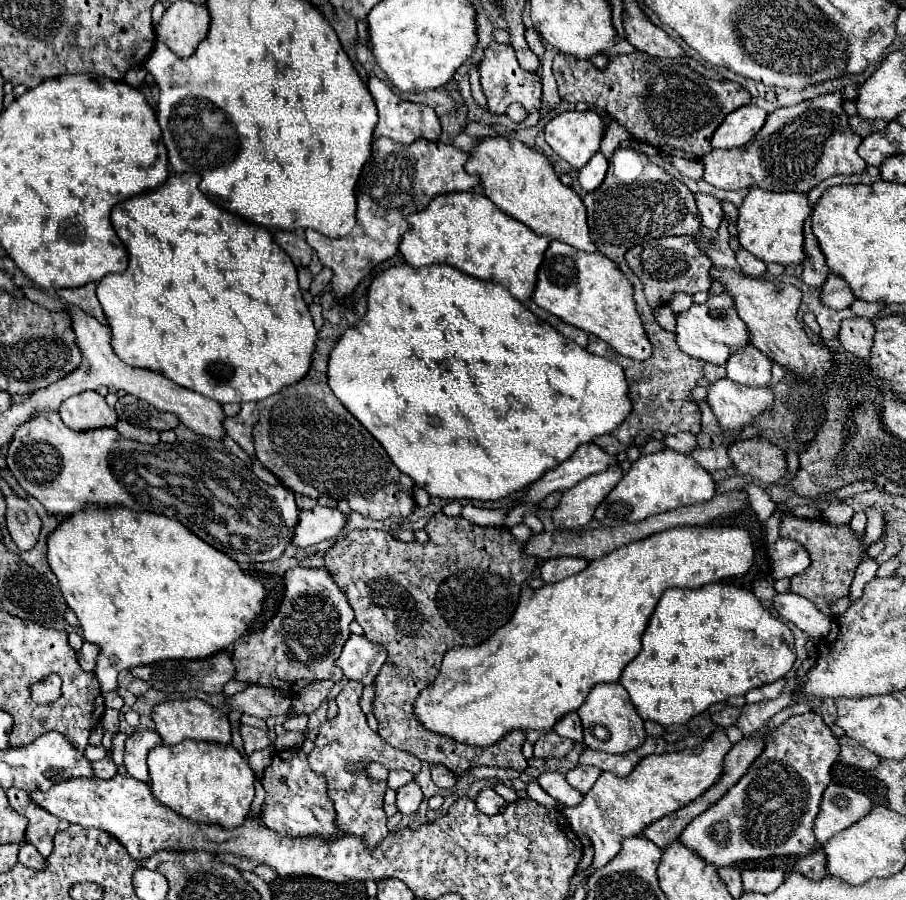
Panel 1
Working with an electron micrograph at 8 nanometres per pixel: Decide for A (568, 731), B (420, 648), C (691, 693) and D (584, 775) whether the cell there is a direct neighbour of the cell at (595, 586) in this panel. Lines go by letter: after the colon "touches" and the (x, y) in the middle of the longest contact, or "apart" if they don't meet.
A: touches (562, 717)
B: touches (437, 676)
C: touches (654, 609)
D: apart

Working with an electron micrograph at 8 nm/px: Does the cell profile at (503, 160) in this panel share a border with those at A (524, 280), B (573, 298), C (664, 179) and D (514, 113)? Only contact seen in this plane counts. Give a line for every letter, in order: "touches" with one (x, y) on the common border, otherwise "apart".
A: touches (517, 219)
B: touches (573, 246)
C: touches (588, 225)
D: apart

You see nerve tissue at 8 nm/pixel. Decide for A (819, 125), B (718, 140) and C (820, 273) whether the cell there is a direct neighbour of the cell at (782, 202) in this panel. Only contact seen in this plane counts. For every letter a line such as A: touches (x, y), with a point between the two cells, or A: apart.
A: touches (777, 191)
B: apart
C: touches (803, 239)

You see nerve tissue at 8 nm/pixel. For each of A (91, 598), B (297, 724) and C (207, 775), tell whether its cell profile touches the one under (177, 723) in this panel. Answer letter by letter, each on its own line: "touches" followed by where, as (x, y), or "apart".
A: apart
B: apart
C: touches (196, 740)

